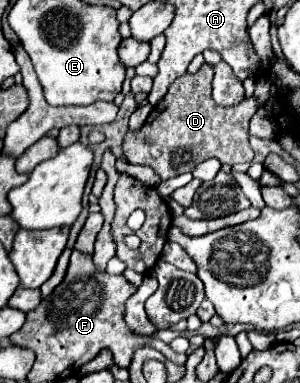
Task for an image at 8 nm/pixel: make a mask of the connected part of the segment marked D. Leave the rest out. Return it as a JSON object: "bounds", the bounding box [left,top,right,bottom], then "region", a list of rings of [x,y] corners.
{"bounds":[122,64,258,180],"region":[[[204,64],[196,74],[186,72],[170,84],[168,94],[154,106],[146,124],[138,132],[126,134],[122,148],[130,164],[146,164],[162,180],[168,180],[182,172],[192,172],[208,158],[218,158],[228,166],[252,162],[254,152],[248,144],[248,122],[258,110],[256,98],[252,96],[228,108],[218,106],[212,100],[212,76],[214,70]]]}

